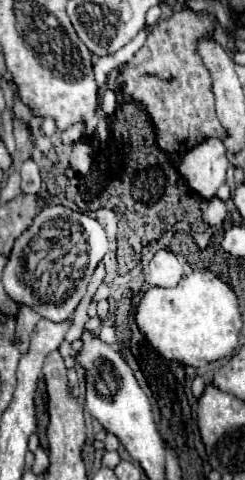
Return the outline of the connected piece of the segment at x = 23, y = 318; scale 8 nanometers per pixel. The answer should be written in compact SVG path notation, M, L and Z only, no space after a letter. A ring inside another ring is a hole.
M19 306L17 312L17 334L21 338L21 346L19 350L23 354L27 354L27 346L29 346L29 334L35 328L35 324L39 322L39 314L35 314L35 310L31 310L31 306Z

